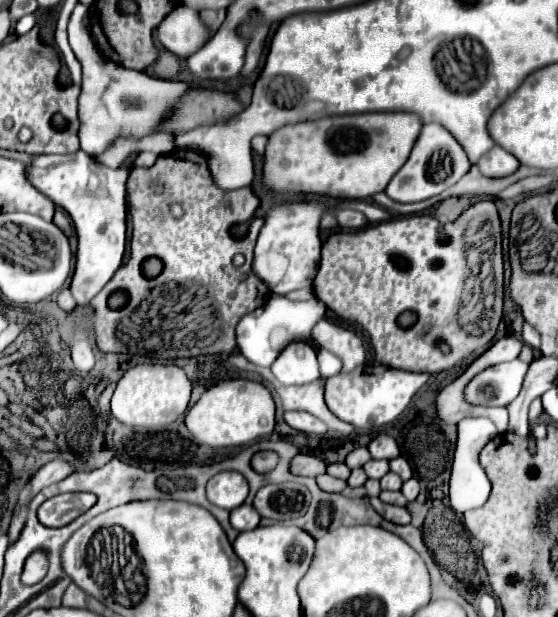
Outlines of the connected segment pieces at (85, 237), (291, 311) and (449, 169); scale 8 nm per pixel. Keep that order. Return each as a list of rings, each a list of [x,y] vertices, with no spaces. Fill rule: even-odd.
[[[78,150],[76,154],[64,154],[64,156],[60,156],[60,154],[38,154],[38,156],[32,156],[32,160],[26,164],[28,166],[28,170],[26,170],[26,178],[32,182],[32,186],[34,188],[38,188],[44,196],[48,196],[56,206],[62,206],[68,214],[70,214],[70,218],[72,218],[72,222],[74,222],[74,226],[76,226],[76,234],[78,234],[78,252],[76,252],[76,270],[74,270],[74,276],[72,276],[72,284],[70,284],[70,292],[72,292],[72,296],[74,296],[74,300],[76,300],[76,314],[78,316],[82,316],[82,312],[88,308],[88,304],[90,304],[90,300],[104,288],[104,284],[114,276],[114,272],[120,268],[120,264],[122,264],[122,256],[124,256],[124,246],[126,246],[126,182],[129,174],[122,174],[121,169],[112,169],[106,168],[106,166],[102,166],[102,164],[98,164],[98,162],[94,162],[86,152],[82,152],[82,150]]]
[[[272,296],[270,300],[266,300],[264,306],[256,308],[254,312],[246,314],[238,326],[236,326],[236,344],[242,356],[246,356],[252,364],[258,366],[270,366],[272,360],[276,360],[276,356],[280,354],[280,348],[284,348],[284,344],[290,344],[292,340],[308,340],[310,342],[310,332],[312,326],[318,324],[318,320],[324,318],[326,306],[312,298],[312,300],[288,300],[286,296]]]
[[[426,124],[418,134],[410,158],[386,186],[386,194],[396,202],[420,202],[456,184],[470,170],[470,166],[472,164],[464,148],[456,142],[454,136],[450,136],[450,132],[446,132],[440,124]]]

